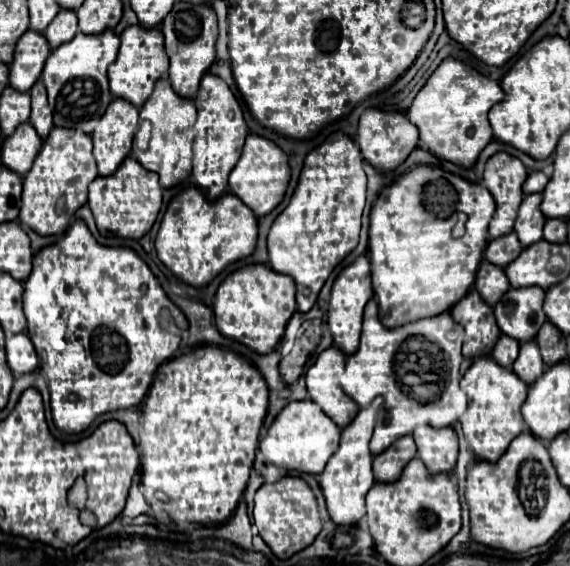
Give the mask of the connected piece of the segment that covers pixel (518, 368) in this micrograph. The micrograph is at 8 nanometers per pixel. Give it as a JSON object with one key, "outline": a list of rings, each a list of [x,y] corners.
{"outline":[[[535,340],[521,344],[519,356],[513,364],[513,372],[527,384],[533,384],[545,372],[545,364],[541,360],[539,346],[537,346]]]}

